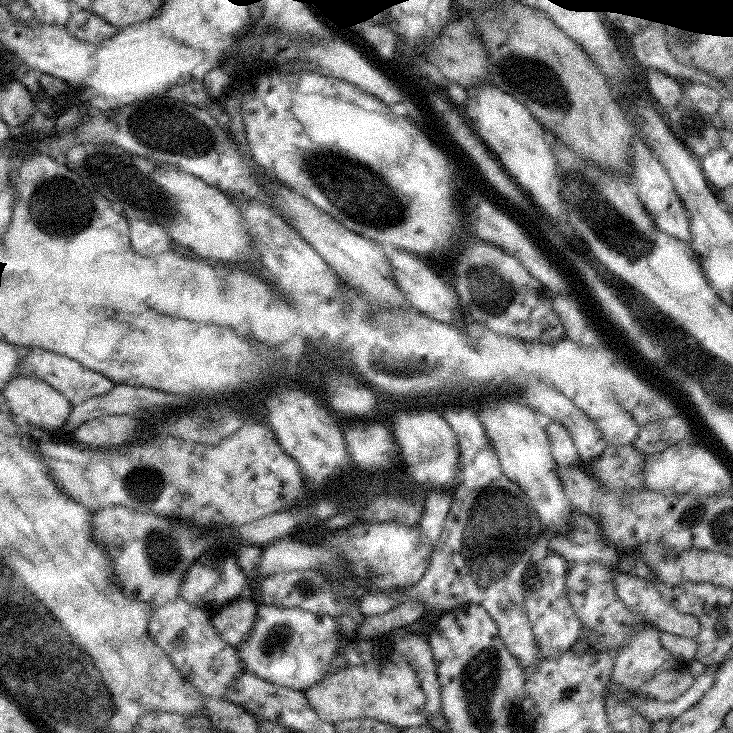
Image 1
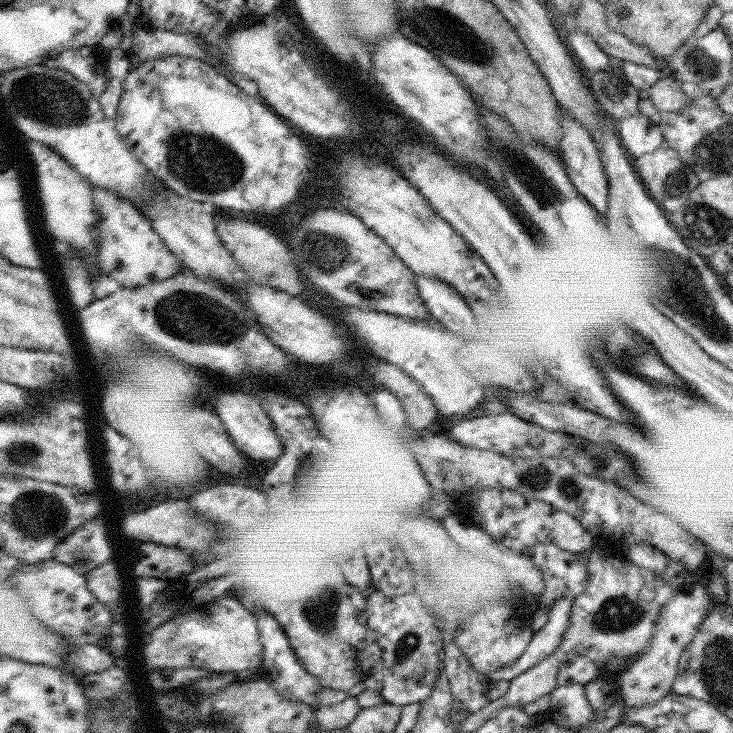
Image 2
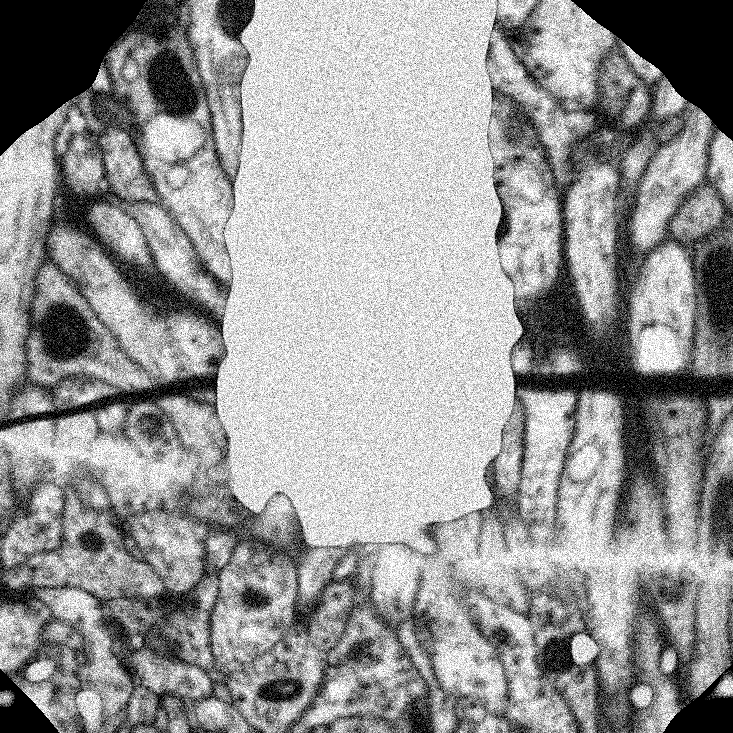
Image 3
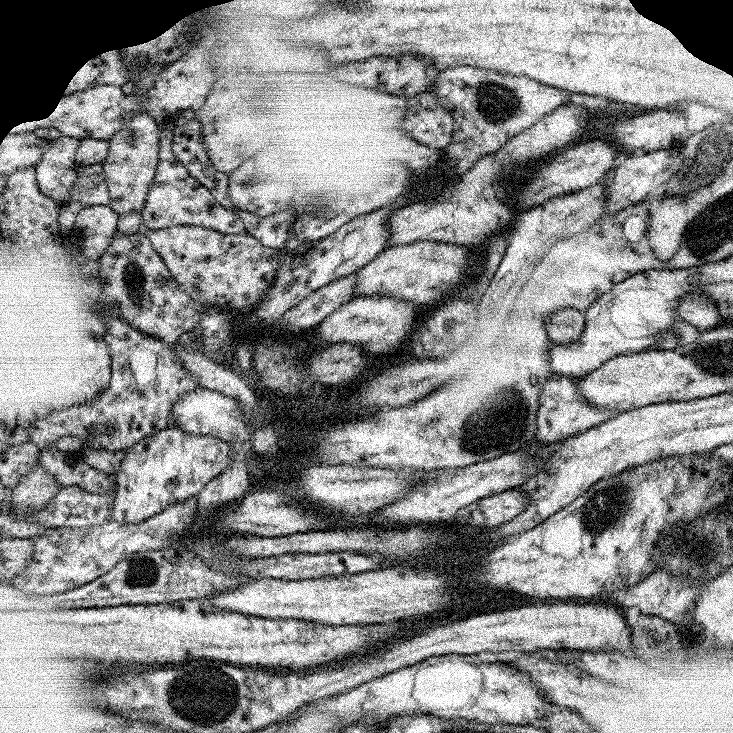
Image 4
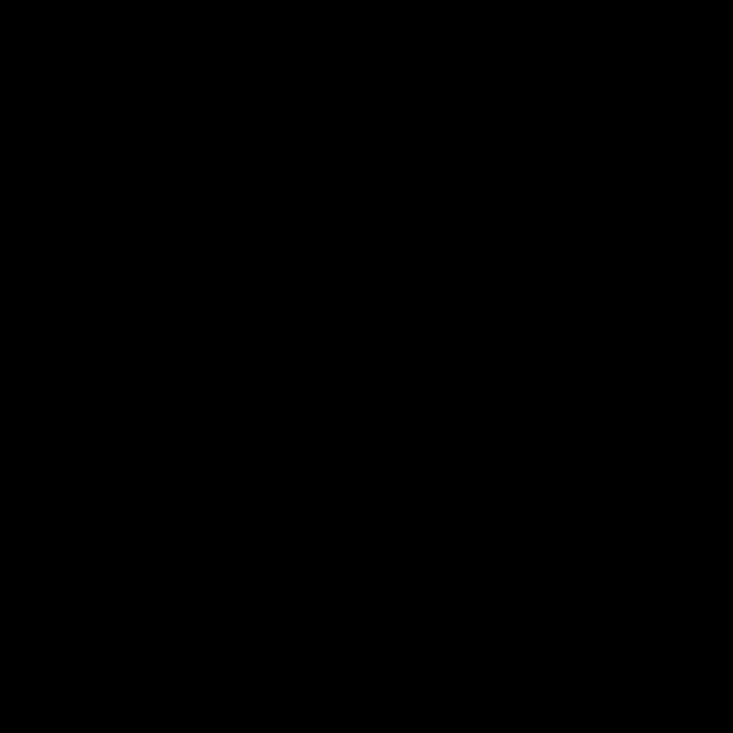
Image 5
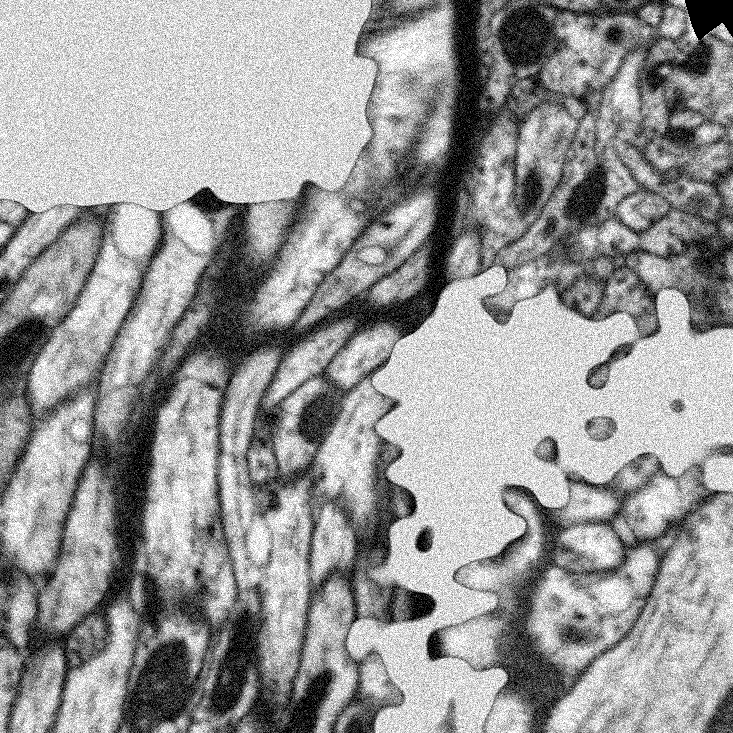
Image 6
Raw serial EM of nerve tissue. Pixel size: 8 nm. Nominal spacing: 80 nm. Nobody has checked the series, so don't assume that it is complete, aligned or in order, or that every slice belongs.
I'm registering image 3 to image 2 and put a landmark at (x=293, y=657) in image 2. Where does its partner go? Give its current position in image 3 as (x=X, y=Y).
(x=206, y=613)

